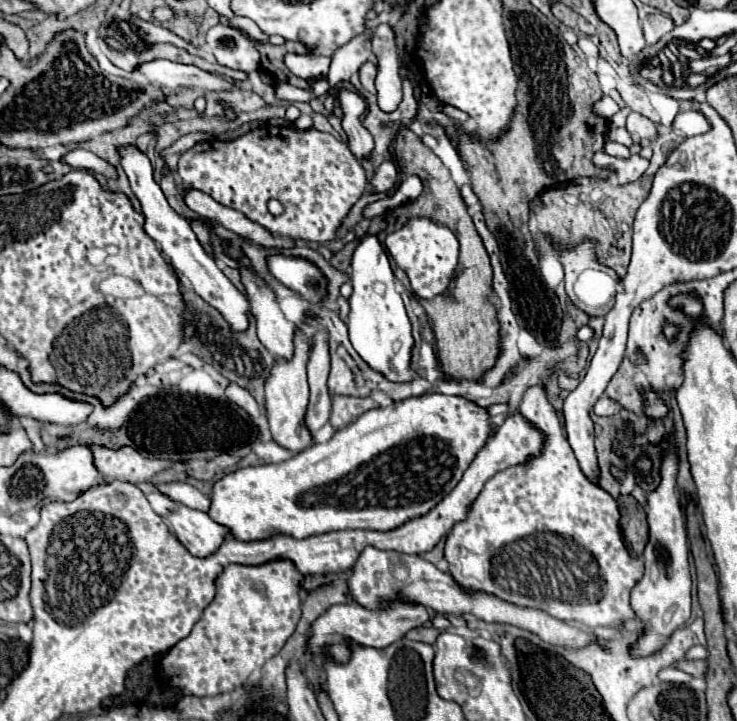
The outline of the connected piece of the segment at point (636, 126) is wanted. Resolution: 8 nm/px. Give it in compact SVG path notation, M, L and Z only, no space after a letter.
M630 113L628 115L626 129L636 139L654 139L656 137L656 125L650 119L644 119L640 113Z

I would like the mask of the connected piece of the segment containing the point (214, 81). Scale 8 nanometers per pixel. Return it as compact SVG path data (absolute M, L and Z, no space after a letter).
M154 59L148 63L140 63L136 67L136 73L146 77L152 85L168 87L170 91L176 91L180 87L198 87L204 91L220 91L228 83L222 81L218 75L198 69L196 65L176 63L170 59Z

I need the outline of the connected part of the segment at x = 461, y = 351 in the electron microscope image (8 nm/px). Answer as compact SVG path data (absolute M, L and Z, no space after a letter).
M398 125L394 135L394 157L396 165L404 175L416 175L420 177L424 191L418 199L414 199L408 205L402 205L392 211L392 217L388 217L388 227L382 233L392 233L404 225L404 221L412 215L426 215L432 217L436 223L446 225L460 241L460 259L458 267L454 271L454 277L450 279L450 285L444 293L436 295L434 299L418 299L424 307L426 315L432 319L434 335L436 335L436 351L442 361L442 371L448 377L462 377L470 381L478 381L480 375L494 365L494 359L498 355L498 321L496 311L488 303L488 293L492 291L492 267L488 253L482 245L482 239L478 237L472 217L466 211L464 201L460 199L458 187L450 177L448 167L428 149L422 139L408 127Z

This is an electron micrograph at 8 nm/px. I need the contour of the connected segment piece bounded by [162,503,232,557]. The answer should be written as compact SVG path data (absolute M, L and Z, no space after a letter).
M178 503L176 511L170 513L170 517L162 517L169 531L172 534L176 531L180 544L194 557L208 557L216 553L218 547L232 535L230 529L226 525L216 523L208 513L180 504Z

